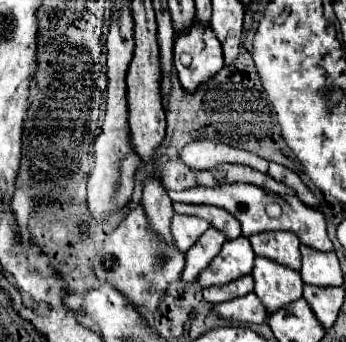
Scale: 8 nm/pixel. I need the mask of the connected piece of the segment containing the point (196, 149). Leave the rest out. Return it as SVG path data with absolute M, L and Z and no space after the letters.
M201 140L201 142L191 142L189 146L183 148L181 152L181 160L191 168L191 170L211 170L223 162L229 164L241 164L241 166L251 166L259 172L267 172L267 160L259 158L257 154L251 152L243 152L243 150L235 150L227 144L219 144L219 142L209 142L209 140Z

